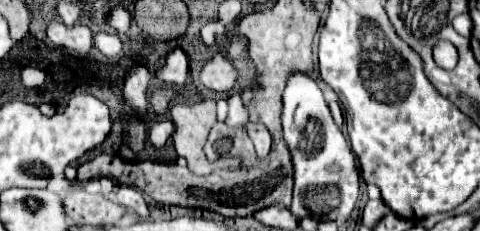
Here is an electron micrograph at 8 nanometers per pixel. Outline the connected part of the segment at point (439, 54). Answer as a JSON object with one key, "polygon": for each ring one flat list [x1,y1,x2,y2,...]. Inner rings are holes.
{"polygon":[[440,40,444,42,444,49,439,44,439,41,434,45,433,58,441,68,448,68,448,62,452,64,458,64,458,48,452,44,452,42,446,42,446,40]]}

